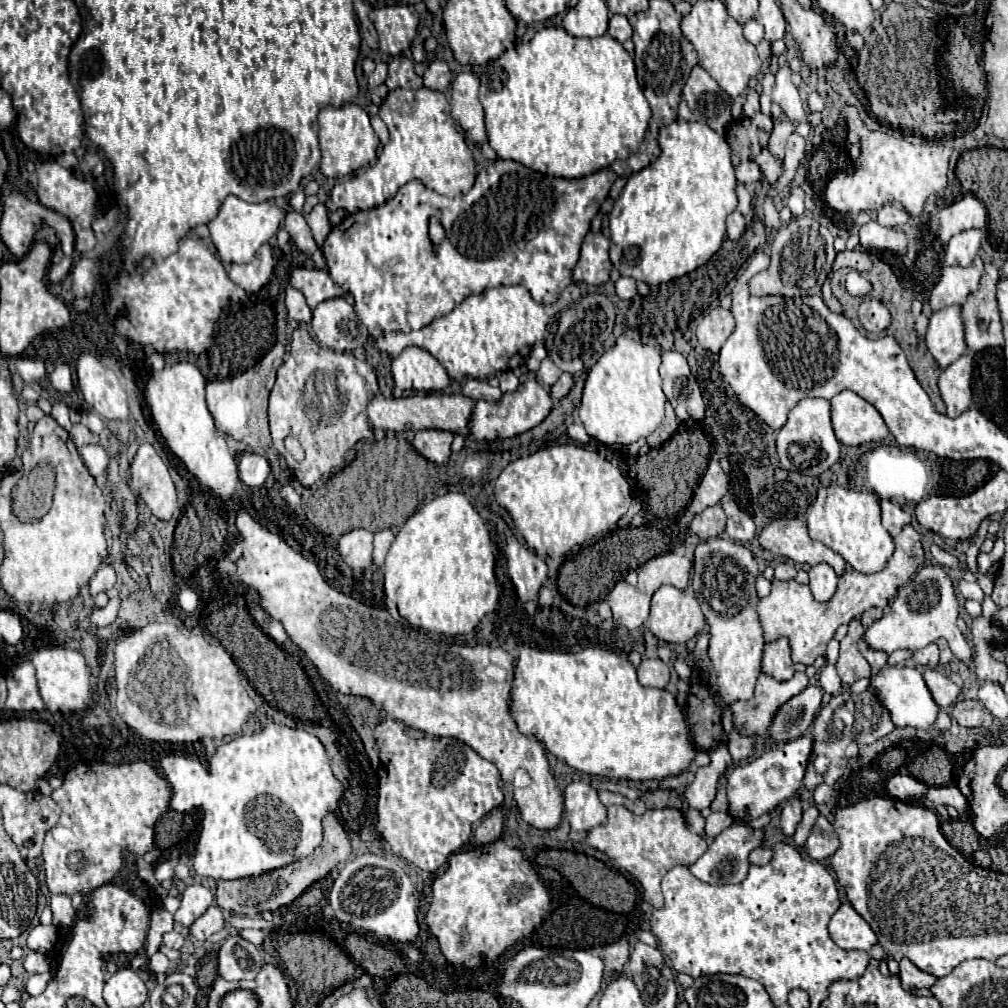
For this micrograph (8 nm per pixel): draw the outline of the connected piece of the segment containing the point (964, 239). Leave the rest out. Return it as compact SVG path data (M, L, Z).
M965 230L953 236L945 248L945 264L969 266L981 248L983 236L983 230Z

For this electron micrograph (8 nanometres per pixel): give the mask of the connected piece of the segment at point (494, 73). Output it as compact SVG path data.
M543 26L535 36L533 40L529 42L521 42L517 44L516 48L509 49L504 54L487 64L483 70L481 70L481 88L479 88L479 100L483 104L483 110L485 110L485 126L487 126L487 136L489 136L489 146L497 152L497 156L501 160L515 160L515 162L521 162L523 166L535 170L535 172L541 172L541 174L547 174L547 176L559 176L559 178L583 178L583 176L589 176L597 170L603 170L603 168L609 168L615 160L621 160L621 158L627 158L629 154L637 152L637 148L641 146L643 142L643 136L645 136L645 130L647 130L647 122L651 118L651 108L649 108L649 102L645 100L643 96L643 90L637 82L637 74L635 74L635 64L633 64L633 58L629 56L629 52L613 38L609 38L609 34L605 36L599 36L599 38L573 38L569 36L561 26Z

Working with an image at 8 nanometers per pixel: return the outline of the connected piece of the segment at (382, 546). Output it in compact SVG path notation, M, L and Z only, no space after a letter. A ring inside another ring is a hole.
M381 530L375 534L375 550L373 550L373 564L381 570L383 568L383 562L385 562L385 556L389 552L389 546L393 544L395 540L395 530Z

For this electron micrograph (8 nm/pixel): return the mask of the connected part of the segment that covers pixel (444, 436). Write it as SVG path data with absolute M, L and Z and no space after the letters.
M421 430L421 432L415 432L413 448L425 460L443 466L443 464L447 464L449 456L451 456L451 442L453 442L453 434L451 432Z

